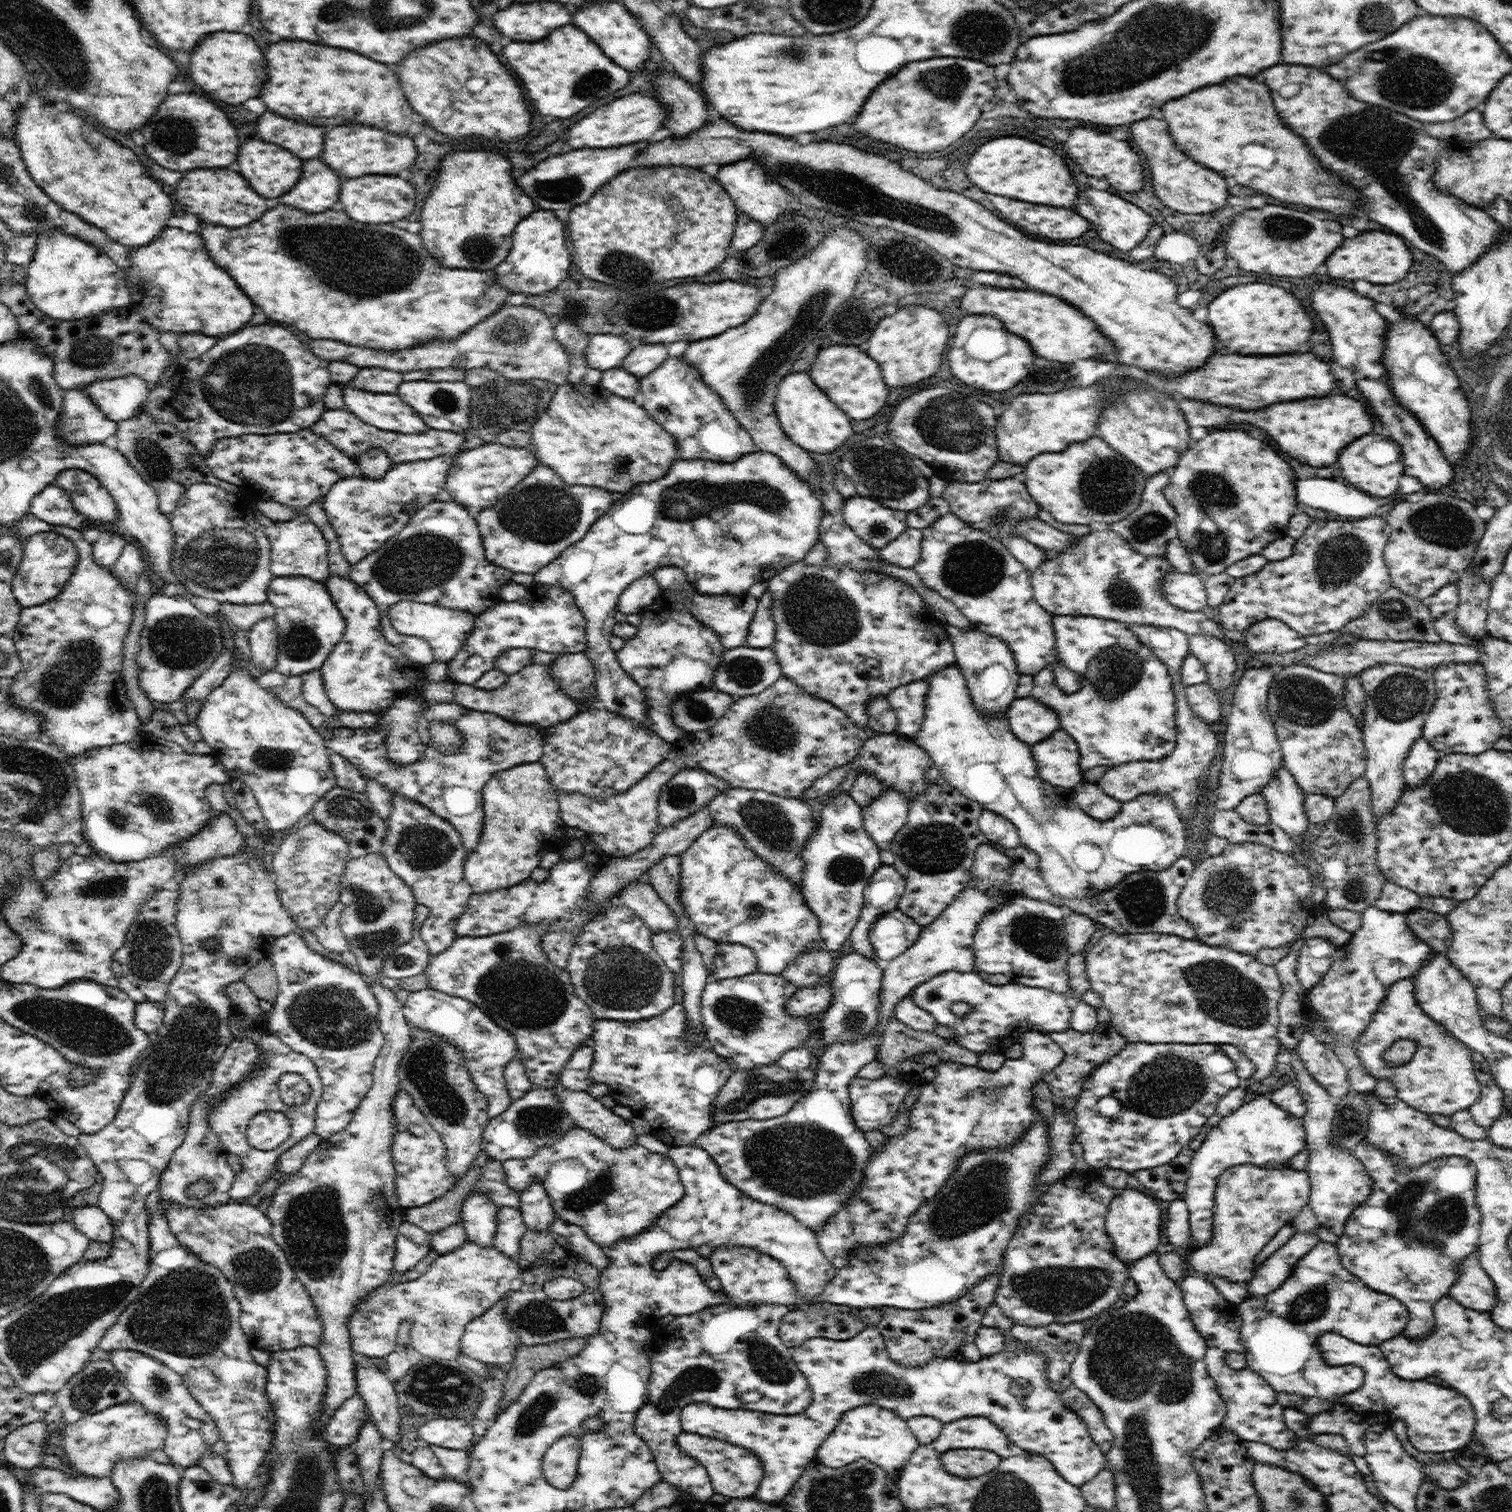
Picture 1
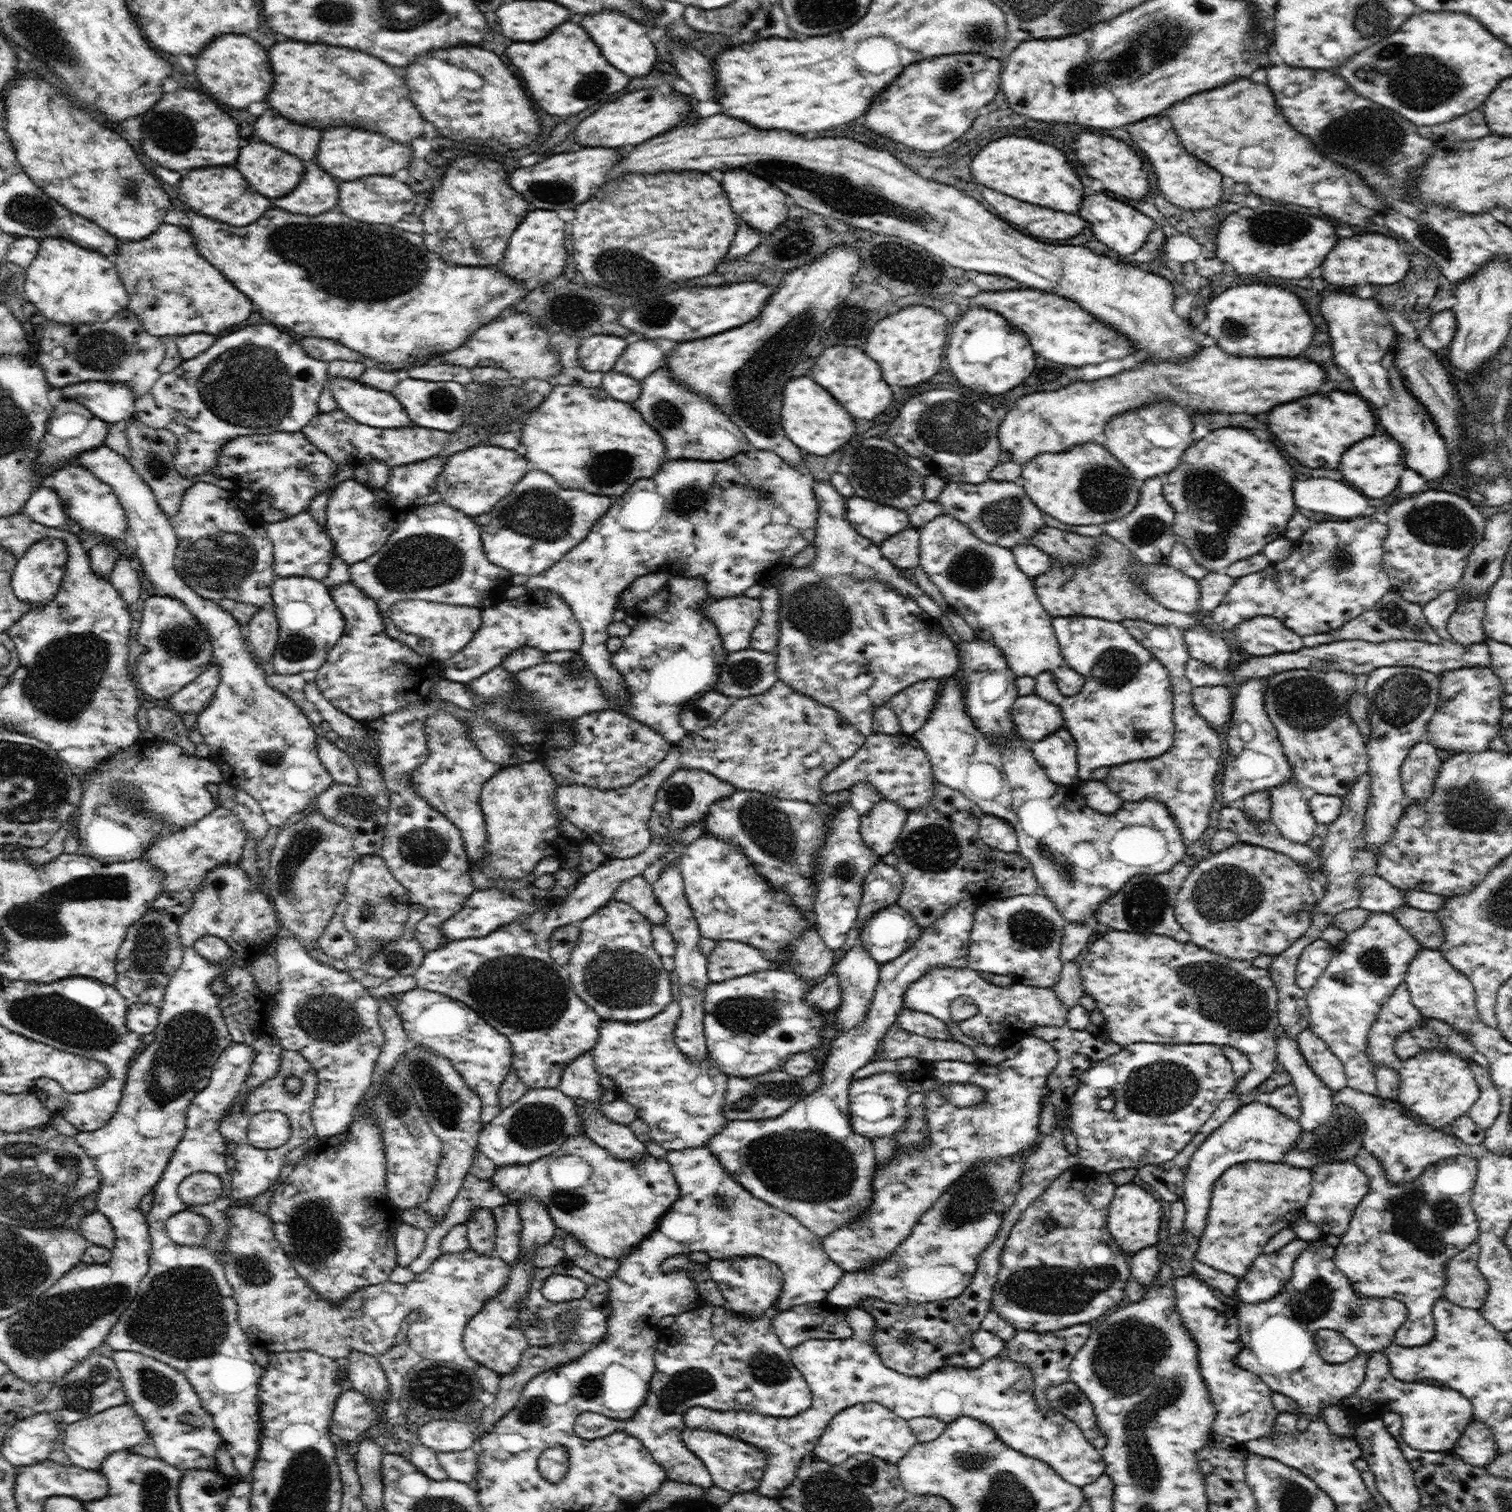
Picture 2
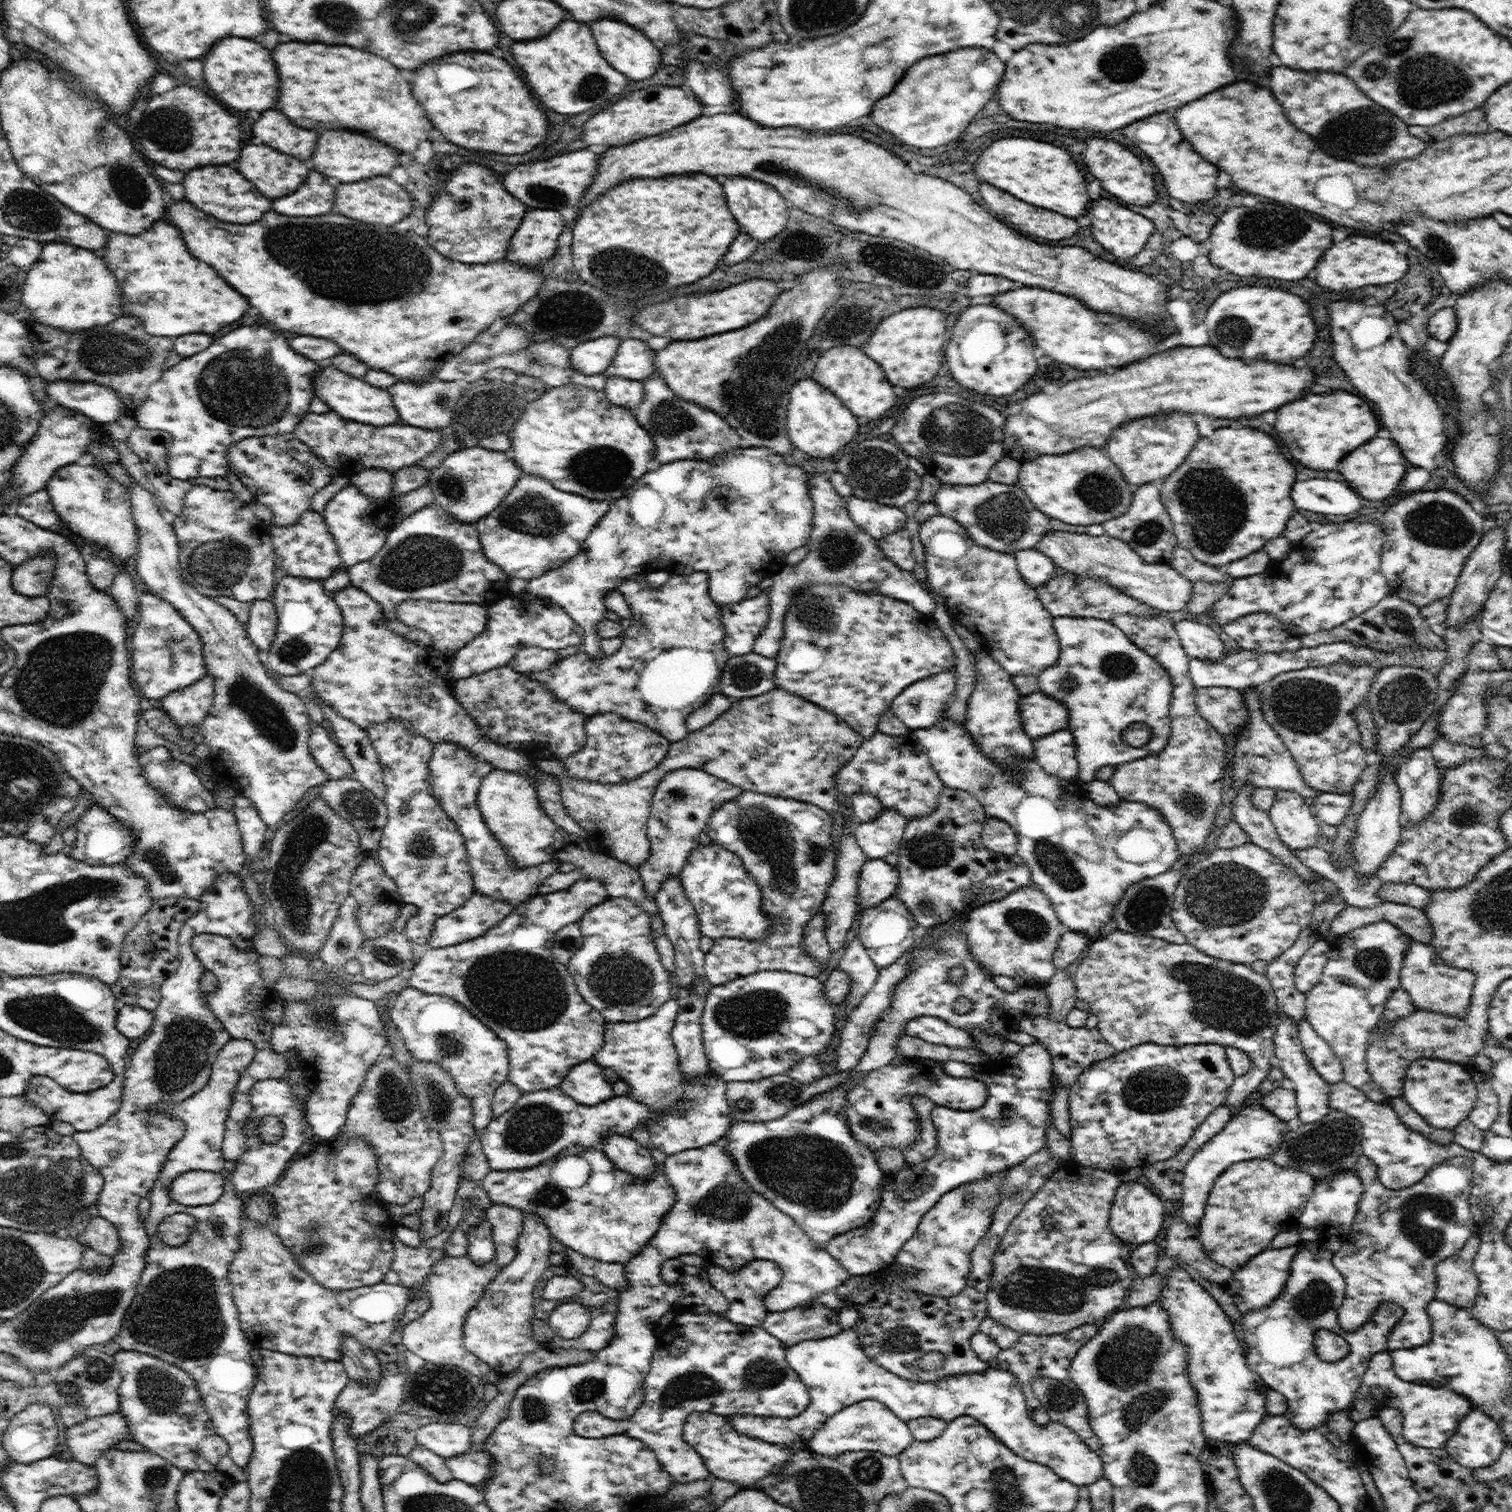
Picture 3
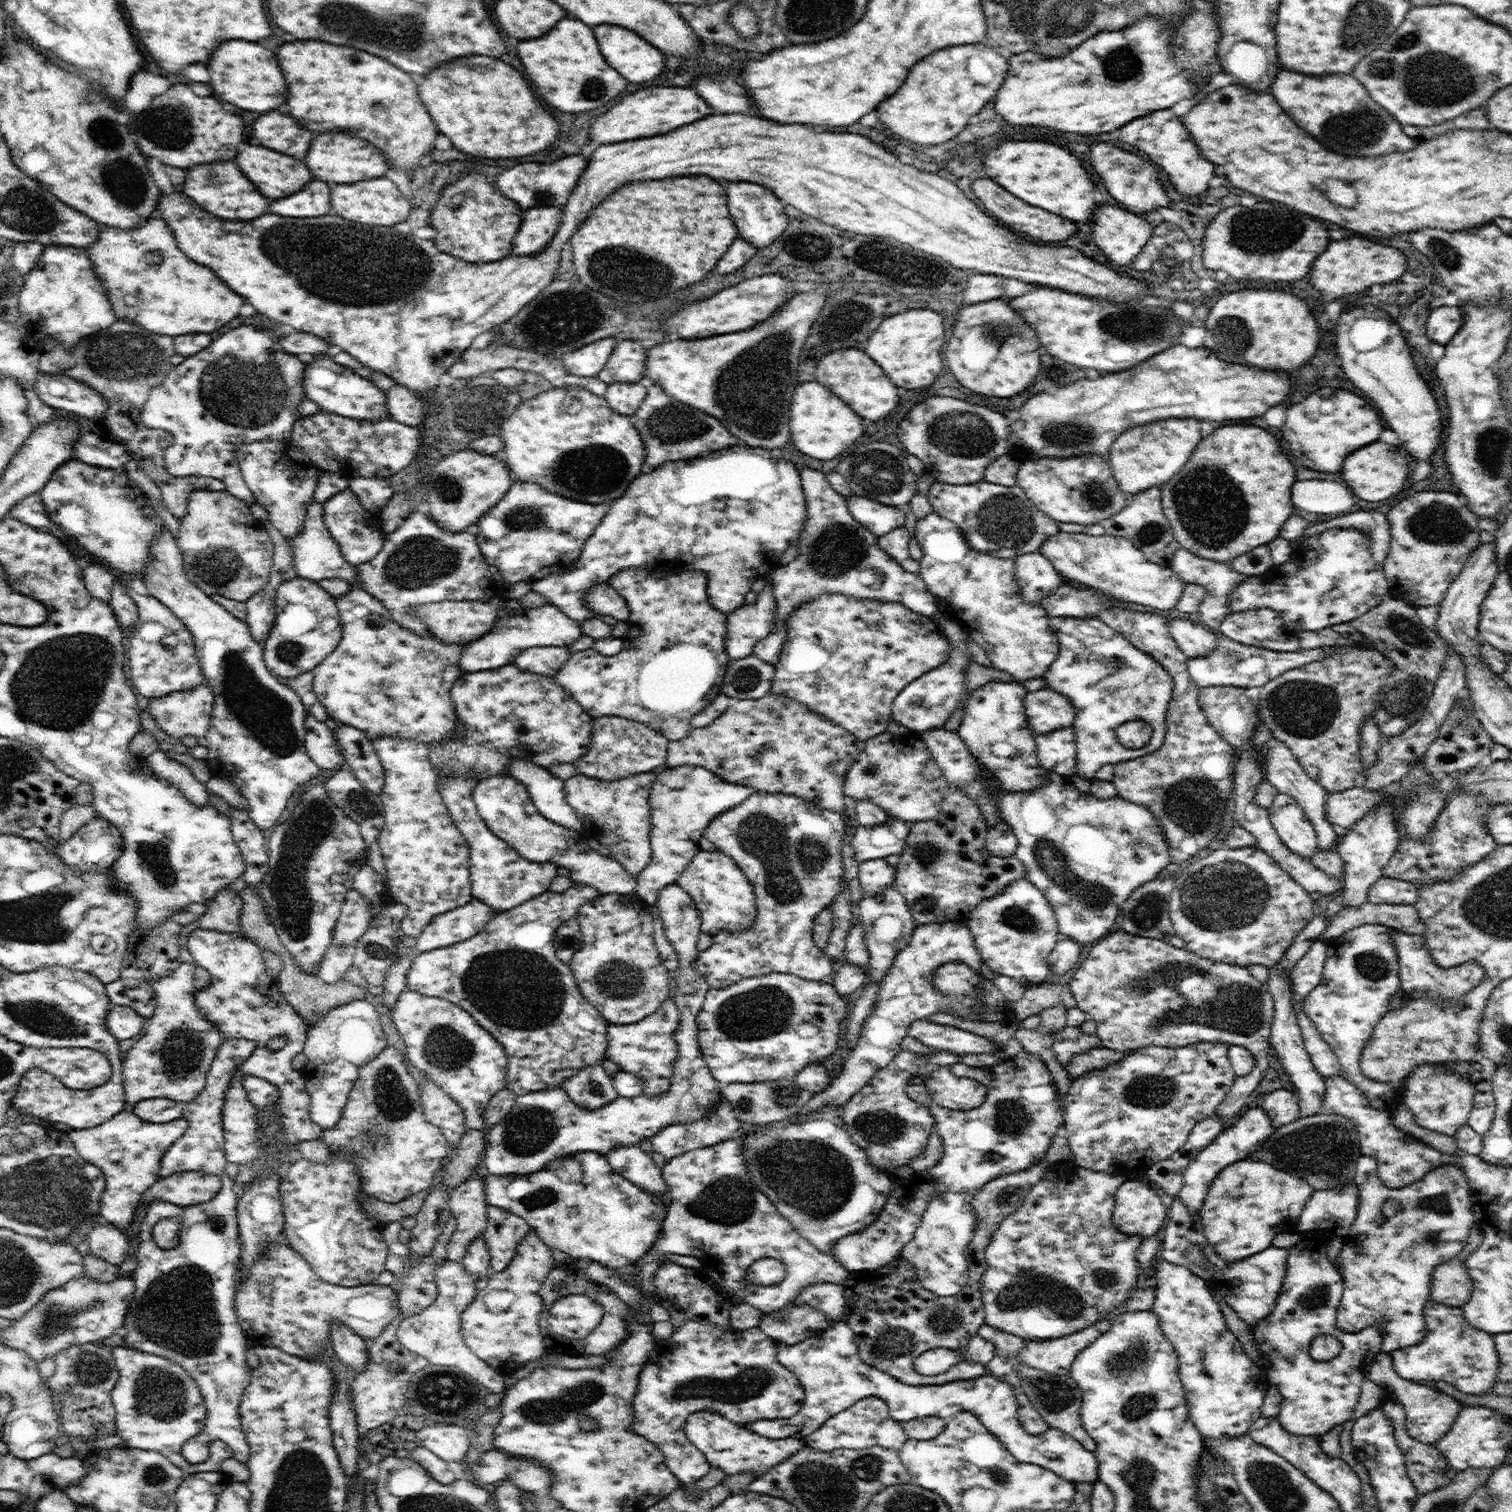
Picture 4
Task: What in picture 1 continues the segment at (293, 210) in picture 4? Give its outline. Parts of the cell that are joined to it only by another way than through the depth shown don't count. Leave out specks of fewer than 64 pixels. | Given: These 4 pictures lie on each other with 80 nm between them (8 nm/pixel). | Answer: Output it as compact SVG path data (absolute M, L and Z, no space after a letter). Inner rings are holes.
M312 158L304 164L300 182L292 192L280 198L282 204L292 204L306 212L322 212L332 208L340 194L340 176L318 158Z

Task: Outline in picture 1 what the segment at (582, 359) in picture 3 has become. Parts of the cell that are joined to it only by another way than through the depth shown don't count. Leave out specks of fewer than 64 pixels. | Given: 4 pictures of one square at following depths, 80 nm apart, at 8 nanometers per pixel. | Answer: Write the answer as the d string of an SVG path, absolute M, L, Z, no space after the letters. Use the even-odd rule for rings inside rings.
M621 333L593 334L585 350L587 363L603 371L618 368L633 347L634 343Z

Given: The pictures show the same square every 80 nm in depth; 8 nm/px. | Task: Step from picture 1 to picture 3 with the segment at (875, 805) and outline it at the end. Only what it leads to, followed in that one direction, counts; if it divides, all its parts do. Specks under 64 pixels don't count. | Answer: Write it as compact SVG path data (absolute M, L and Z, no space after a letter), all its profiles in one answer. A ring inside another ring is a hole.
M883 806L875 821L861 823L854 830L856 842L868 859L884 859L890 853L898 853L908 821L903 814Z

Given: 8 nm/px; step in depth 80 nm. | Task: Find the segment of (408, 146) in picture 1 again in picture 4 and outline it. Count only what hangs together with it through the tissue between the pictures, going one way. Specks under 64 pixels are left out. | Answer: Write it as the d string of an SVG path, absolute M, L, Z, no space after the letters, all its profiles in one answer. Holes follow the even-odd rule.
M328 132L328 134L316 136L316 140L312 142L312 146L308 150L306 164L316 178L320 178L324 182L334 180L338 184L350 184L350 182L370 180L370 178L378 178L378 176L384 177L390 167L389 162L386 162L386 156L382 156L382 152L376 150L376 146L370 146L370 142L366 142L366 140L354 138L354 136L342 134L342 132Z

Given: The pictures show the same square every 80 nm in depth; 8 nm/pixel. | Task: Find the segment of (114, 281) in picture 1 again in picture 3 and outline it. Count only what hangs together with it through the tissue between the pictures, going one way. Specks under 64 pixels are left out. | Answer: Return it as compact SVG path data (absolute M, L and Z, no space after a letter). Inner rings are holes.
M65 242L43 243L40 258L28 270L21 304L40 323L66 332L110 324L123 315L122 289L106 261L95 251Z

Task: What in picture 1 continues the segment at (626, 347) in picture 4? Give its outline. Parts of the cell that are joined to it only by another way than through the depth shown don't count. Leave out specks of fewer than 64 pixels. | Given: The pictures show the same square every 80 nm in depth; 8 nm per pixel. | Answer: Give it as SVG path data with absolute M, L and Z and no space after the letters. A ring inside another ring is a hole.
M634 342L631 353L626 355L620 367L641 379L654 372L668 357L668 349L663 343Z

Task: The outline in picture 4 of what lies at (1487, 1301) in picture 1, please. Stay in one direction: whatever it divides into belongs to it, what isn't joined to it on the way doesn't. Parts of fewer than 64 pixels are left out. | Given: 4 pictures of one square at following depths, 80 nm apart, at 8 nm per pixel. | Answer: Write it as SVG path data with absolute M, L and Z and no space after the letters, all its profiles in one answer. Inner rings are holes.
M1474 1223L1464 1248L1448 1262L1438 1265L1432 1273L1431 1299L1455 1307L1463 1307L1473 1291L1473 1282L1467 1272L1466 1259L1483 1241L1483 1233Z

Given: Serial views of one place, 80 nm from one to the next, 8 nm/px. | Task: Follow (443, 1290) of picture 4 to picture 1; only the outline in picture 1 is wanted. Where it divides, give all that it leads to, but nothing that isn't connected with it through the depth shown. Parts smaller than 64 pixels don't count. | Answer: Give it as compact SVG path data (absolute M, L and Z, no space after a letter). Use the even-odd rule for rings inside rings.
M229 1202L219 1207L200 1207L170 1203L165 1212L170 1232L187 1246L202 1262L214 1265L232 1284L235 1297L240 1303L242 1312L239 1321L249 1338L251 1347L269 1350L270 1352L285 1351L299 1346L318 1348L322 1340L322 1321L315 1309L314 1301L300 1280L296 1278L284 1251L272 1238L270 1219L258 1209L243 1203ZM467 1238L467 1241L455 1251L446 1254L439 1253L430 1265L428 1272L420 1278L402 1281L392 1286L378 1286L358 1303L349 1318L353 1353L365 1354L371 1360L383 1359L395 1349L399 1324L402 1321L411 1320L411 1343L421 1355L438 1360L456 1361L462 1354L460 1339L466 1325L482 1316L495 1304L503 1302L518 1284L523 1271L524 1269L518 1265L516 1260L506 1256L496 1247L485 1249Z

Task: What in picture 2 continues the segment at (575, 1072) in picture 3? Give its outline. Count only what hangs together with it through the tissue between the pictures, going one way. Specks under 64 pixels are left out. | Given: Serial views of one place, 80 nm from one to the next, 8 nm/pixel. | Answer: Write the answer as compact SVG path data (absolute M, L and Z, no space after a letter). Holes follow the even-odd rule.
M591 1052L576 1057L564 1069L557 1088L578 1105L598 1101L607 1090L603 1087Z

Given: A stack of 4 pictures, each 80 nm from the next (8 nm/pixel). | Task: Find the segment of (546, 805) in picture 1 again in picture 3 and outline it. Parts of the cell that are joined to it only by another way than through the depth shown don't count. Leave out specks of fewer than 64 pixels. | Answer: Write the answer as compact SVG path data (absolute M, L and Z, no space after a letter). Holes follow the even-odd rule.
M494 768L484 777L477 799L484 822L499 845L506 851L509 860L518 868L538 866L550 861L571 862L582 870L582 876L598 877L606 885L610 897L629 898L651 917L659 913L656 900L651 899L644 890L638 868L604 853L592 853L588 838L578 837L560 828L542 808L537 788L529 776Z

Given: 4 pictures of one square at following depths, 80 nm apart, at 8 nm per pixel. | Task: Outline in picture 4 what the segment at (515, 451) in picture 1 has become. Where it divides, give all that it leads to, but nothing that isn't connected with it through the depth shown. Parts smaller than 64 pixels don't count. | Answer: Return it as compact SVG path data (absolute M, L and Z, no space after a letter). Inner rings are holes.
M464 449L441 457L438 464L426 471L424 480L428 490L424 507L427 515L434 518L442 530L458 534L496 506L513 486L514 475L510 474L503 457Z

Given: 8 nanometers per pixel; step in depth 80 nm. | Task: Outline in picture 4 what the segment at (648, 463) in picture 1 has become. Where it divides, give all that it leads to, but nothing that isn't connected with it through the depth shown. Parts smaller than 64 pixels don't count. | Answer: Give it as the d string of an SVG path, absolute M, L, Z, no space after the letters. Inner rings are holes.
M572 384L552 387L522 401L518 410L501 423L500 436L503 438L500 456L506 456L504 459L510 468L510 474L514 472L514 483L522 480L528 484L538 484L542 490L548 488L548 492L552 494L586 504L616 501L641 474L642 465L645 464L646 449L639 430L631 423L630 417L614 412L608 406L605 395L598 396Z

